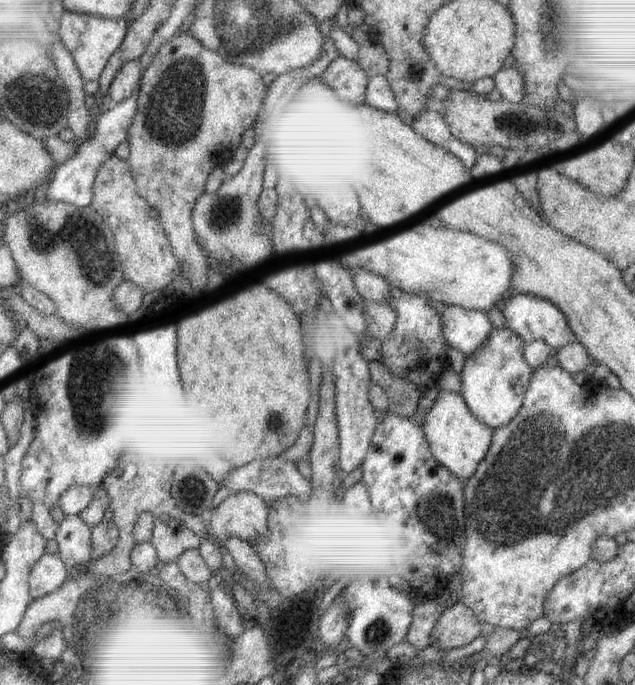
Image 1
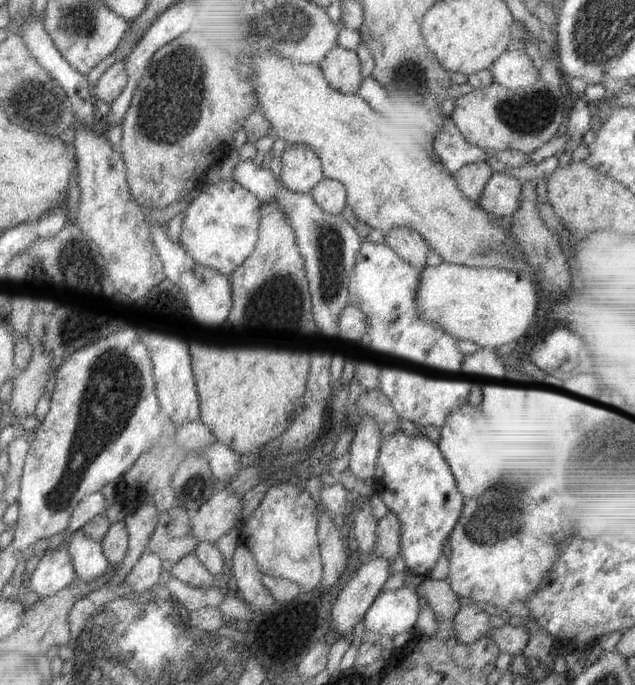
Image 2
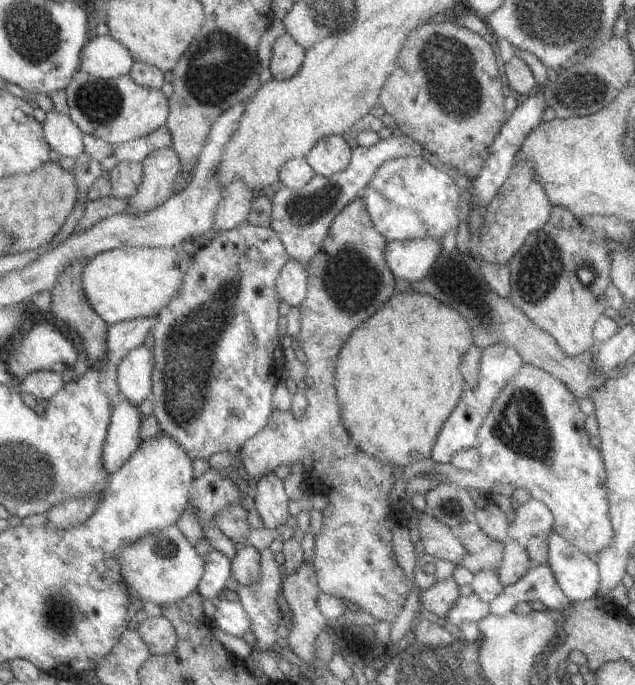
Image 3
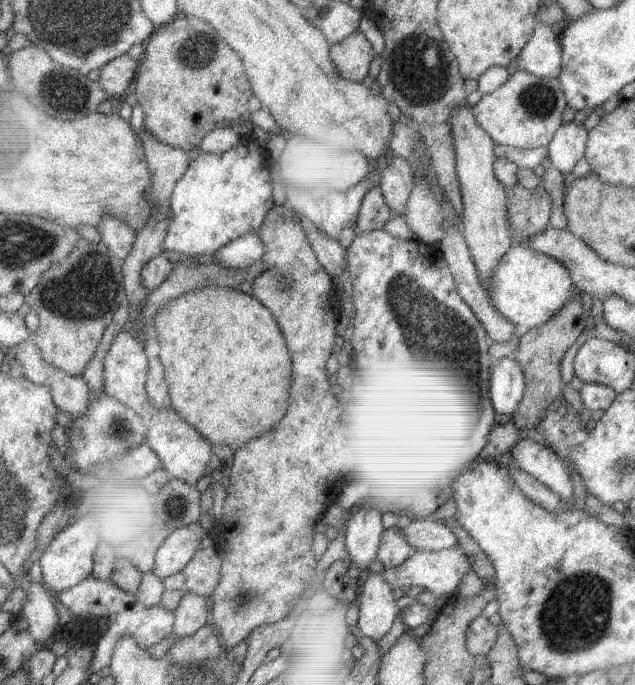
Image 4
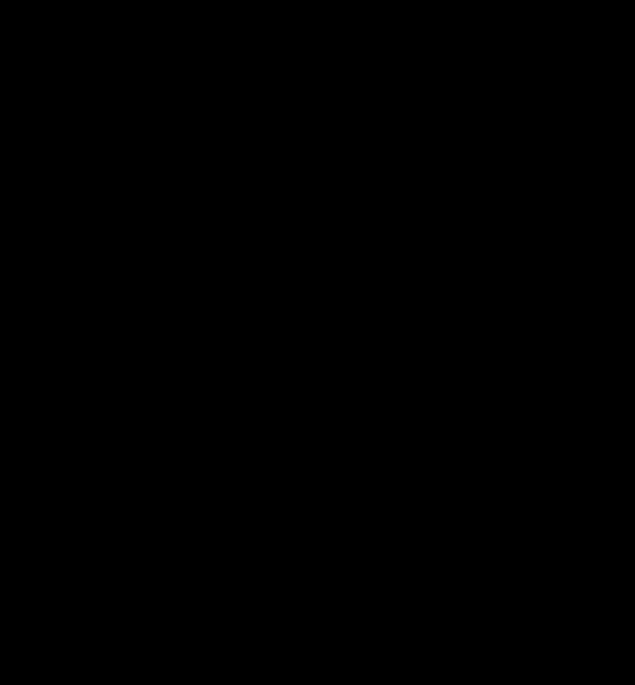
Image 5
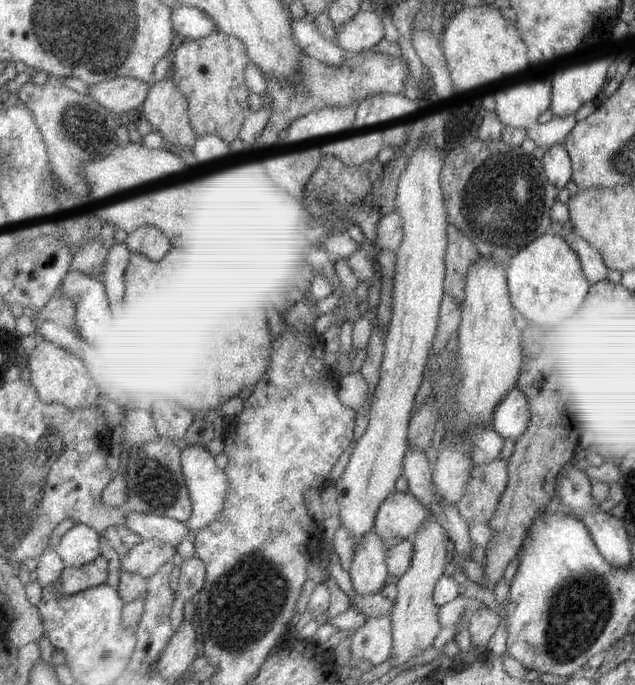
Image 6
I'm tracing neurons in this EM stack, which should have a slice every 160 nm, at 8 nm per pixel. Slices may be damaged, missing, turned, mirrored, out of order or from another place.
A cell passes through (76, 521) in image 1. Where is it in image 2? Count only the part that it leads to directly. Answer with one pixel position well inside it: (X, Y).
(88, 561)

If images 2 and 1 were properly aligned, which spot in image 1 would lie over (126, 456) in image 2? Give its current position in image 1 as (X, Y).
(117, 461)

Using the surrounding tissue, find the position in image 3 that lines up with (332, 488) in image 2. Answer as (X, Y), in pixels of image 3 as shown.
(306, 505)

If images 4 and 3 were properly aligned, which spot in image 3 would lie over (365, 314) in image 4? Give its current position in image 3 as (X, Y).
(269, 314)

